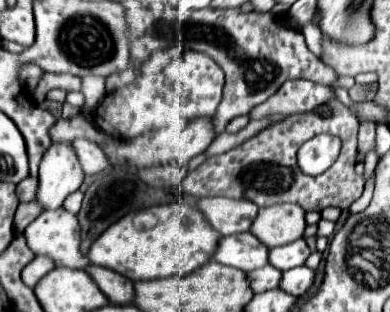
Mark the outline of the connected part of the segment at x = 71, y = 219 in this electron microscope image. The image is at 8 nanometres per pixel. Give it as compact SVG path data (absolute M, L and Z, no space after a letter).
M55 209L41 213L25 229L27 245L35 255L51 257L57 267L85 269L91 261L81 253L81 227L77 215Z

